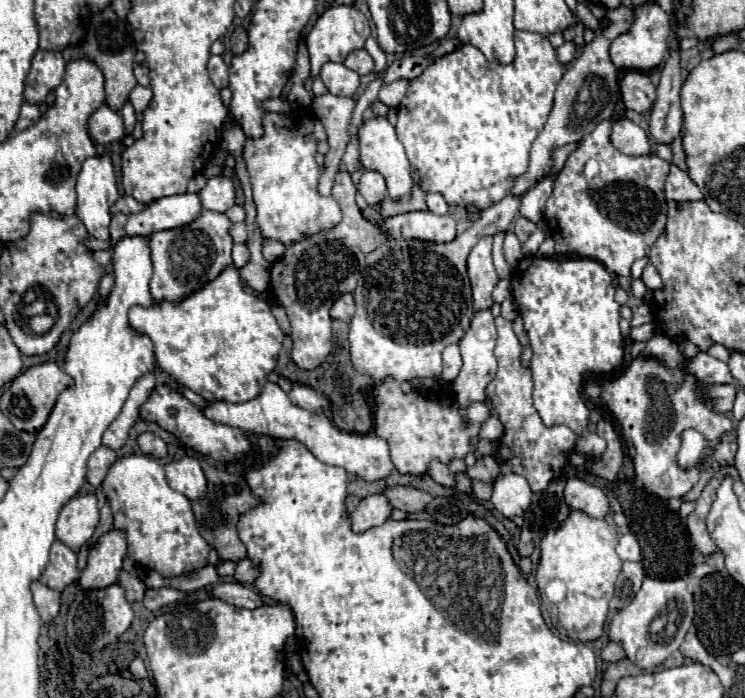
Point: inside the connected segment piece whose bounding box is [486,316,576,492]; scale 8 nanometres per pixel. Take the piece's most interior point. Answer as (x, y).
(538, 453)

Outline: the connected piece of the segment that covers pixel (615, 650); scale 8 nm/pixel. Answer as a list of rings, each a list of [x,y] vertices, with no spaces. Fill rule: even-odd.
[[[608,642],[604,648],[602,648],[602,660],[604,662],[620,662],[620,660],[624,660],[626,658],[626,652],[624,652],[624,648],[620,646],[620,644],[616,644],[616,642]]]

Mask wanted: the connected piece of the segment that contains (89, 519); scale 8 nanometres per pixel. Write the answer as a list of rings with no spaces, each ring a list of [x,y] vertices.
[[[94,494],[74,496],[64,504],[56,522],[56,538],[78,552],[94,534],[98,524],[98,500]]]

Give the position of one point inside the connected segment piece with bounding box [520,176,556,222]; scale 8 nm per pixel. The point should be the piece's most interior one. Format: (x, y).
(533, 203)

